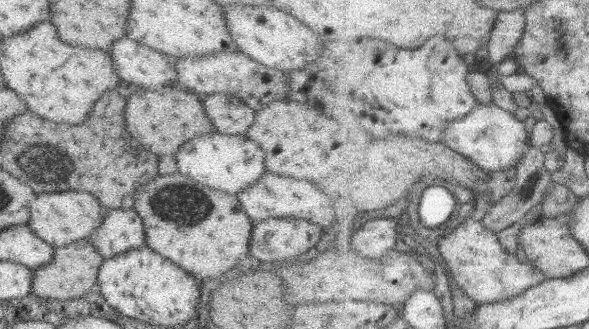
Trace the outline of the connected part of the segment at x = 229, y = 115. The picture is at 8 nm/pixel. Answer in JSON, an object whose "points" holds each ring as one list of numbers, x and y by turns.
{"points":[[210,92,203,104,210,121,222,134,245,136,254,124,256,111,237,95]]}

